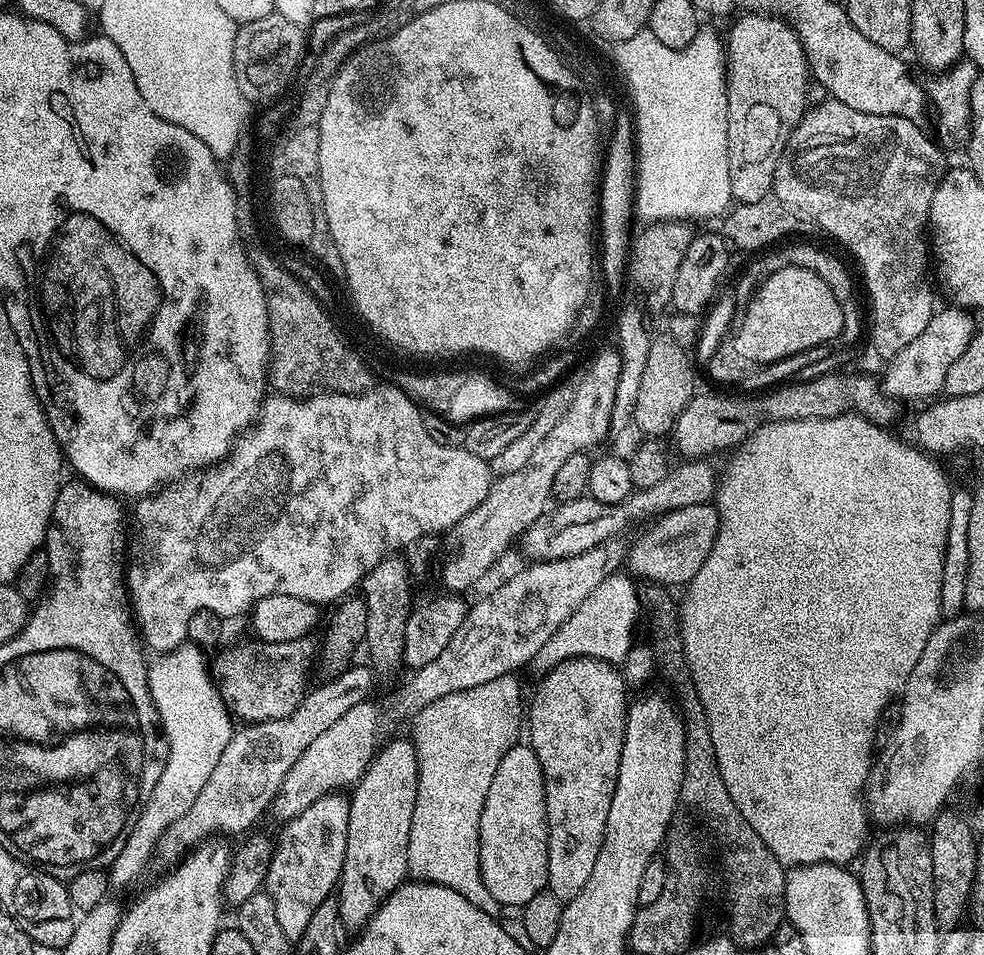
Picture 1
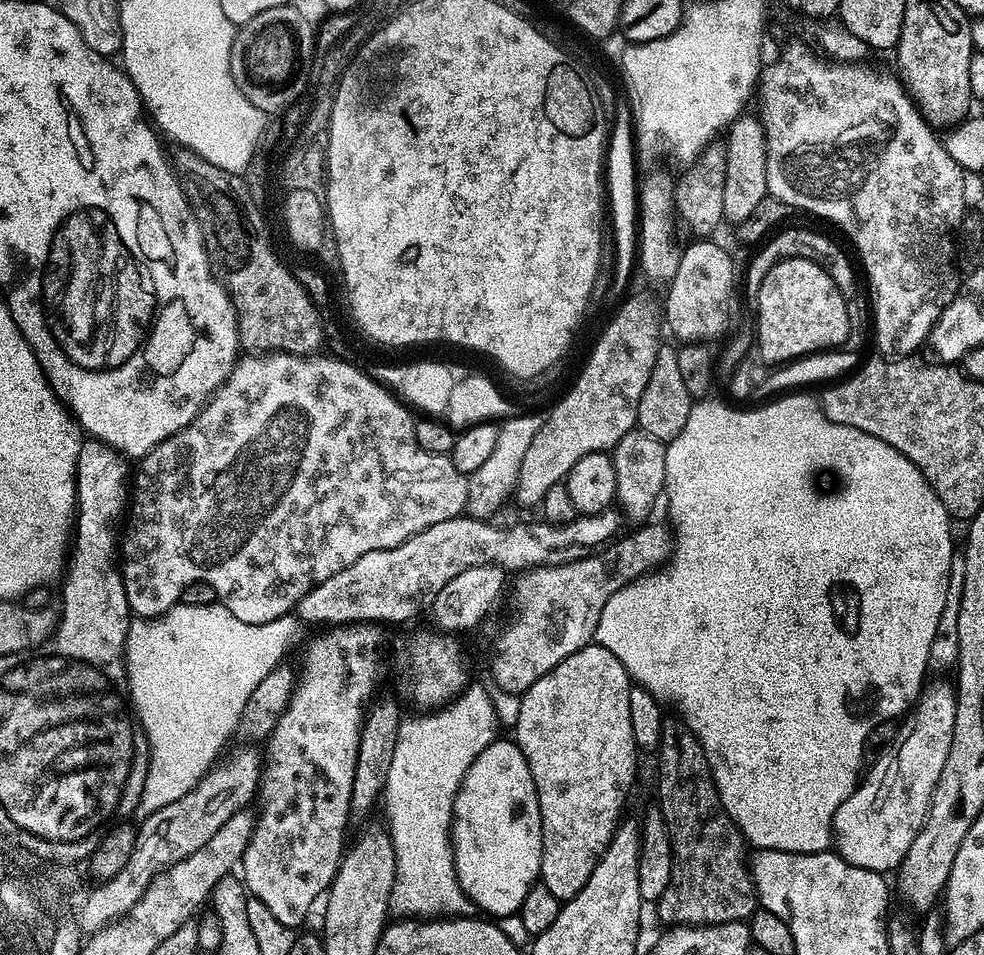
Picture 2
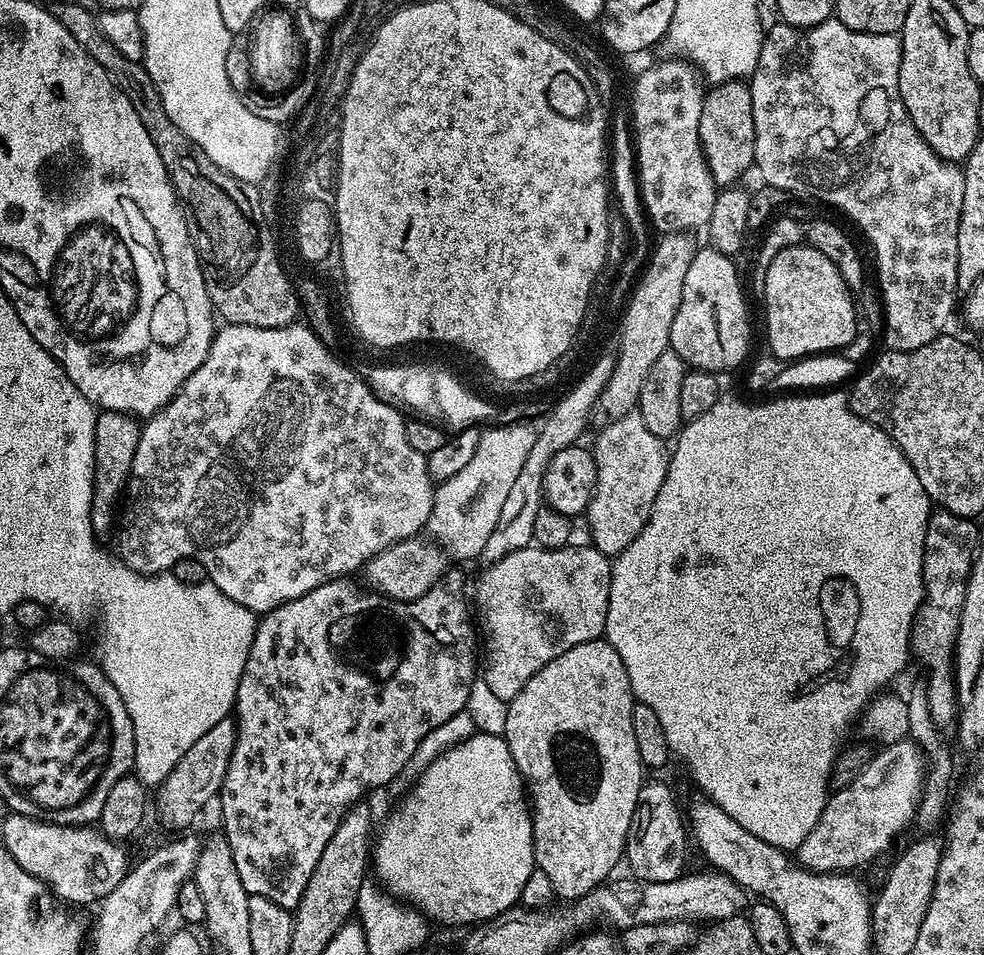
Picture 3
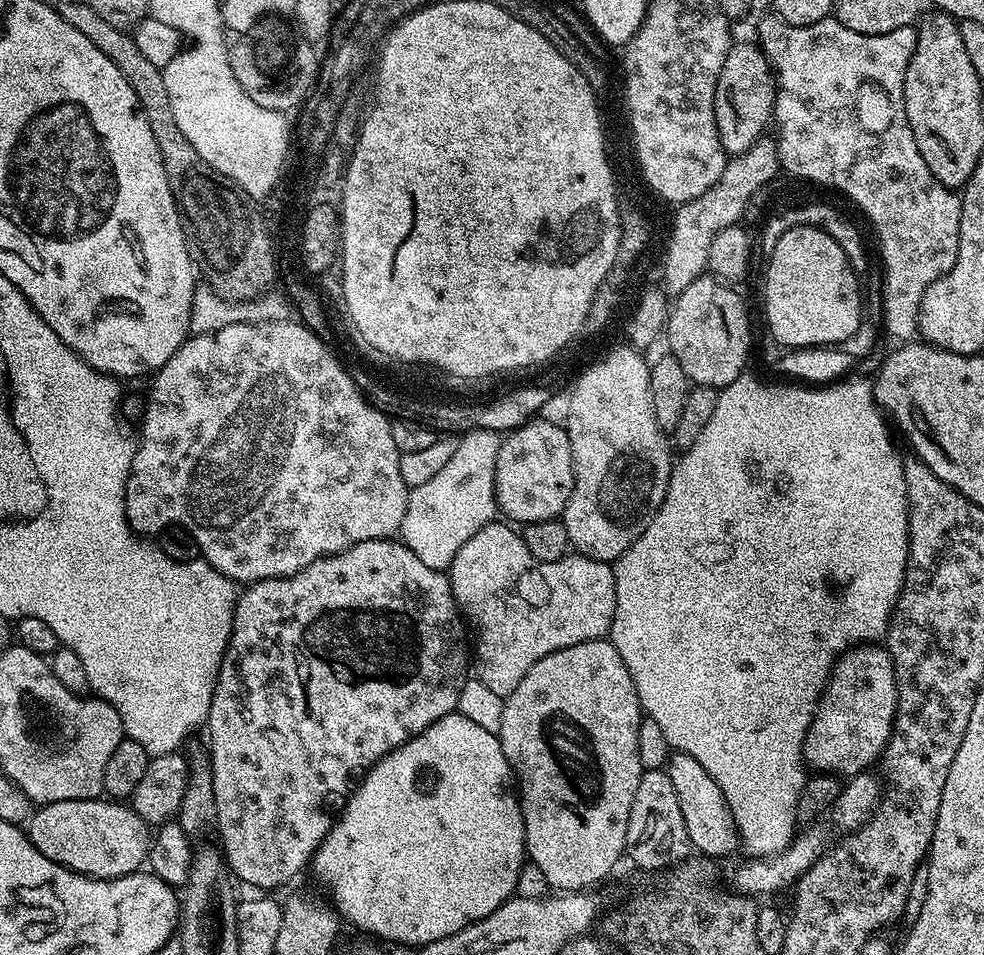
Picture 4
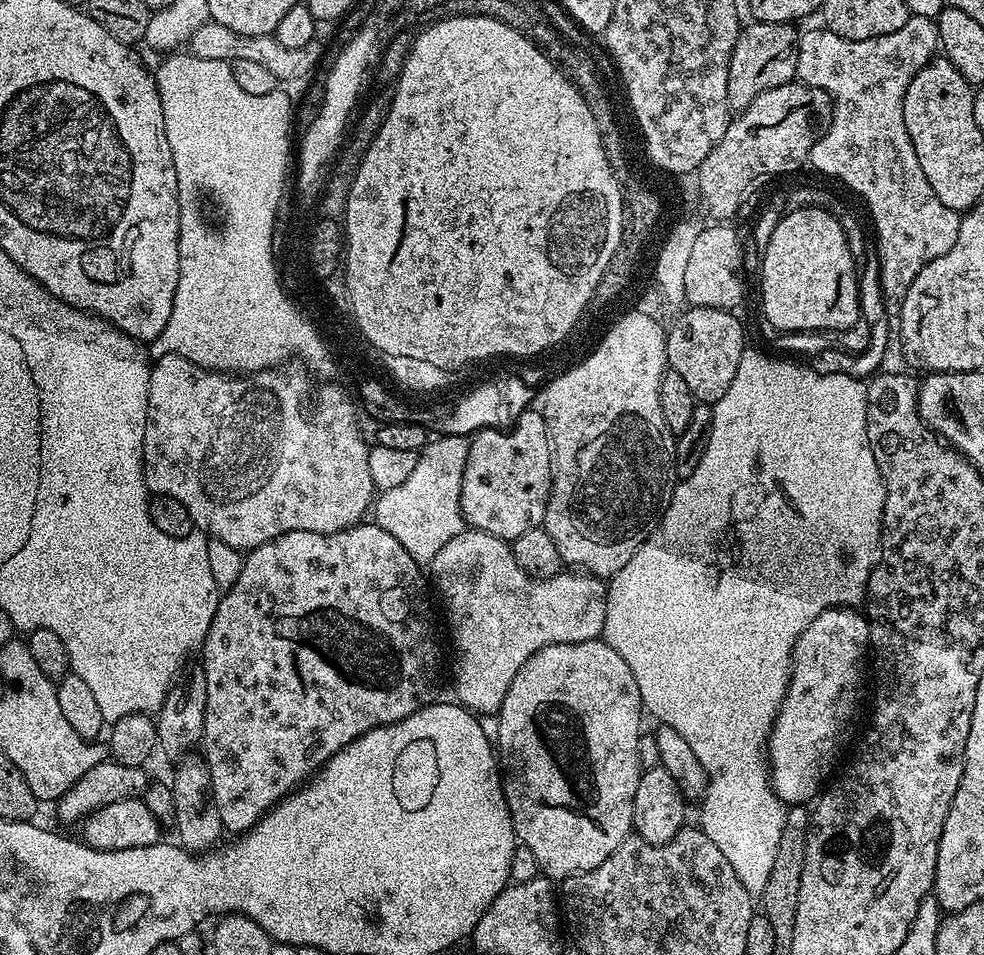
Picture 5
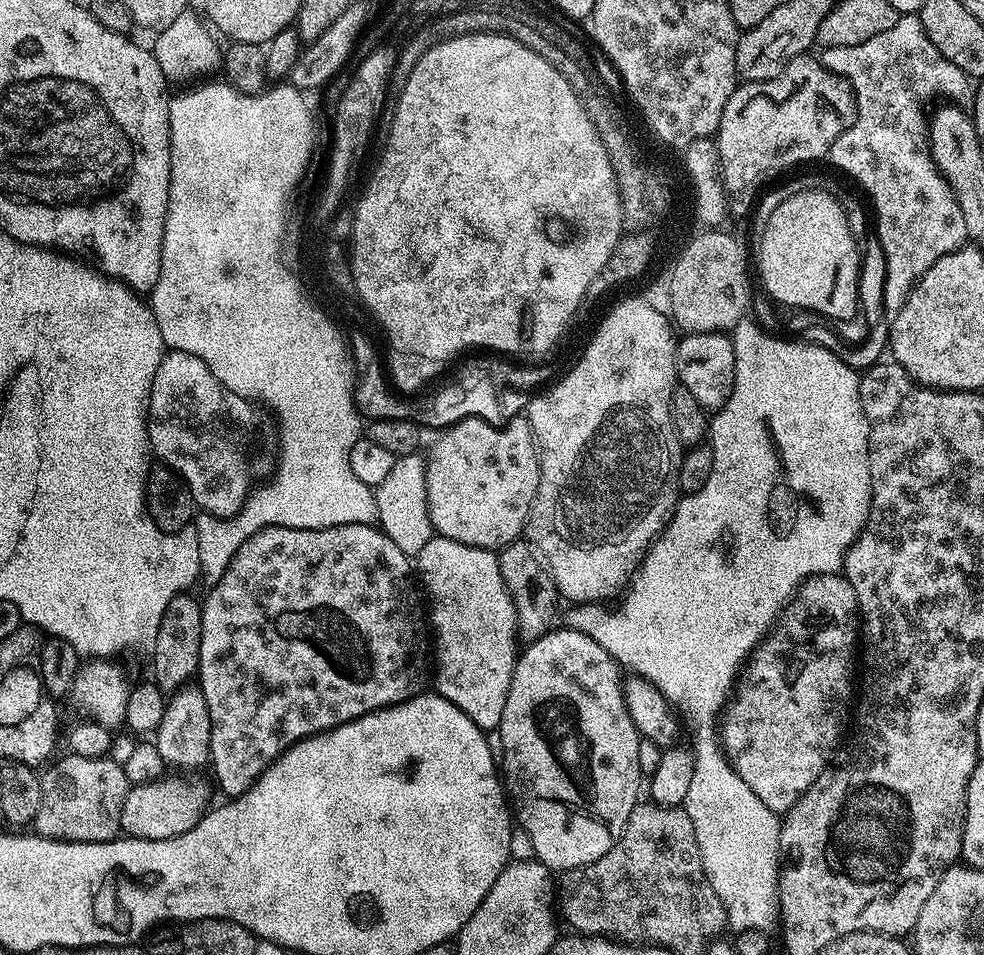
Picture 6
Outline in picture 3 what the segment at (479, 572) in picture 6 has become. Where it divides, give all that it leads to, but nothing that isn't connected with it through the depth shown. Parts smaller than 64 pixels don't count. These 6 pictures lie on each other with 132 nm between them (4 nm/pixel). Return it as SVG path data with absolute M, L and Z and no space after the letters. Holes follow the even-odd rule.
M529 546L506 554L483 570L485 572L480 576L480 585L476 588L476 600L474 596L475 607L476 604L480 607L479 623L480 620L484 623L482 648L488 651L482 656L482 684L484 680L489 694L497 696L501 702L513 700L518 690L522 690L522 686L526 686L526 682L530 682L530 678L534 678L542 666L546 666L546 662L554 662L558 654L566 654L566 650L582 642L598 640L604 636L612 560L597 548Z

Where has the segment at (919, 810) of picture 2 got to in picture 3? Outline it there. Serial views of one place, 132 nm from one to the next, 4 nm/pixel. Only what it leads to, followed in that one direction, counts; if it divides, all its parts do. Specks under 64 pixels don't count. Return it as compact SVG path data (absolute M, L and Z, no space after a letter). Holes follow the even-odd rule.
M905 738L896 744L881 747L854 782L829 795L822 810L822 818L818 818L818 826L814 826L806 842L802 842L802 846L795 849L795 859L812 872L833 874L848 874L856 870L852 868L860 868L863 864L878 859L908 827L913 827L916 812L919 810L920 796L923 794L925 771L925 754L912 739Z

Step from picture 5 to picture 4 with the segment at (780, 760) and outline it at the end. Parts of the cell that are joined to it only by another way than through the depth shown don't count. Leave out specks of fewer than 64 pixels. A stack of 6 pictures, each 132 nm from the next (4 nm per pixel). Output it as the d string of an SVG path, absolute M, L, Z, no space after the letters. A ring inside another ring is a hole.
M869 642L849 648L832 665L828 684L820 695L820 703L812 718L812 725L804 739L804 763L809 769L820 774L835 774L840 778L851 778L869 771L872 763L879 761L884 747L892 736L892 724L896 721L898 706L898 686L896 685L896 664L890 658L887 647Z

